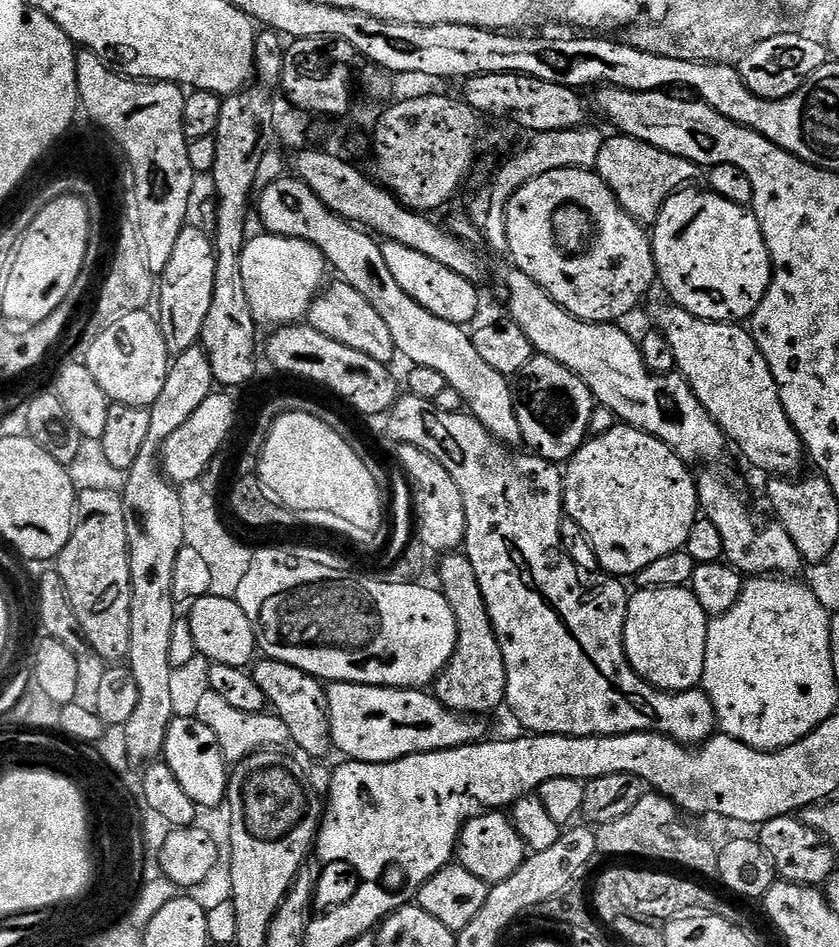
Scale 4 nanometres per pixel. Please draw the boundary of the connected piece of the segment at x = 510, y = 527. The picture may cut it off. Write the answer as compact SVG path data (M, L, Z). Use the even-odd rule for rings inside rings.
M407 394L401 395L396 404L390 409L386 416L388 421L388 432L396 439L397 445L409 444L410 446L418 446L418 450L426 450L426 454L430 454L430 458L438 458L438 462L442 462L442 466L446 466L446 471L450 474L450 478L454 478L455 484L458 485L458 490L462 490L462 506L464 507L464 513L466 514L466 534L464 535L464 542L462 545L463 551L466 553L470 566L474 566L474 574L478 578L478 586L482 590L482 598L486 602L486 610L490 614L490 622L492 623L492 629L496 635L496 641L498 646L502 650L502 658L504 659L504 665L506 666L506 694L504 699L506 701L506 708L516 715L516 720L521 724L521 729L527 730L532 734L539 734L542 736L625 736L628 732L640 732L640 712L648 712L648 716L664 716L664 712L668 712L668 716L672 716L672 700L676 700L676 712L696 712L696 716L692 716L692 720L684 720L684 724L688 724L688 728L684 728L684 745L696 746L701 742L708 739L713 735L714 729L708 725L708 712L712 708L712 703L708 695L702 690L693 690L691 692L661 692L660 689L655 688L652 684L647 684L646 681L640 677L635 670L633 670L631 664L628 662L628 655L624 653L624 623L626 622L626 610L628 609L628 597L630 595L629 589L624 589L619 579L614 576L605 574L603 571L595 570L596 572L587 572L584 568L579 568L566 553L560 549L560 519L565 519L566 513L564 510L564 478L561 469L557 467L553 461L543 460L541 456L535 454L527 454L523 456L522 453L516 452L520 450L513 450L511 447L505 446L498 440L493 440L492 435L487 432L480 421L475 416L469 414L467 411L461 410L454 413L446 413L443 410L435 408L433 401L423 400L417 396L409 396ZM640 700L656 700L656 712L652 712L652 708L640 708Z

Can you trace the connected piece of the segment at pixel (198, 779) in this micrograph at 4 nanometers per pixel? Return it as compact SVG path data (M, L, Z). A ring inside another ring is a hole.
M196 717L173 719L166 734L162 760L170 766L170 770L174 770L178 786L186 790L190 802L194 802L197 809L216 808L219 804L221 807L225 803L230 768L218 746L218 738L214 738L214 730L210 730L210 726L206 726Z

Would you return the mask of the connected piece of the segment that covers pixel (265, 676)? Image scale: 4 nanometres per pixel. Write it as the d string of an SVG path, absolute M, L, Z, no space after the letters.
M260 658L250 668L254 682L258 682L271 711L284 723L288 736L304 752L312 756L324 756L332 748L332 735L328 721L326 688L316 677L290 666L286 662Z

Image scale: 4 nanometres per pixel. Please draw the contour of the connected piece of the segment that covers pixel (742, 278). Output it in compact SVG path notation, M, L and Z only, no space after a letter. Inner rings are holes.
M681 190L674 195L666 203L661 206L660 212L656 215L654 223L650 228L650 239L652 242L652 253L654 254L654 262L656 263L656 275L659 283L664 283L664 288L668 291L668 296L673 305L678 308L685 308L692 316L697 316L700 320L709 322L744 322L753 316L758 310L758 306L762 302L762 298L768 293L768 287L772 281L772 259L768 253L768 247L764 241L764 235L760 229L760 223L756 217L755 211L751 207L735 204L734 202L726 202L726 198L715 196L711 190L703 190L704 192L688 192L692 190Z

